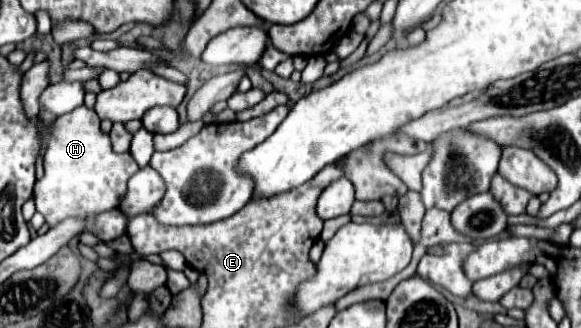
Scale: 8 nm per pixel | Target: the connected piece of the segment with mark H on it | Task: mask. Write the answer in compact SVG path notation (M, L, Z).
M79 106L47 126L45 174L33 188L37 212L45 216L45 222L51 228L65 218L95 220L97 214L119 206L127 192L127 180L137 170L139 166L129 152L117 154L111 148L111 138L101 130L101 118L97 118L97 112Z

